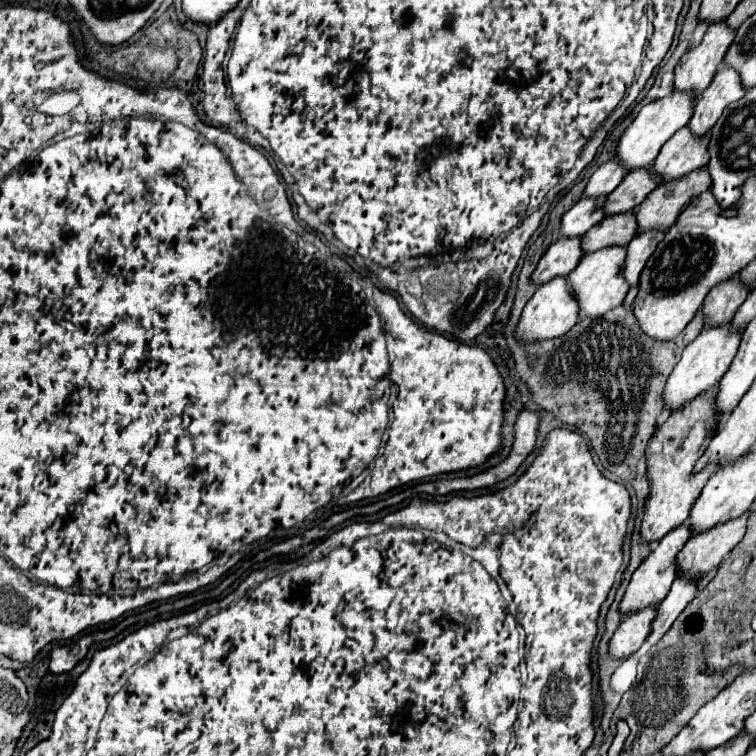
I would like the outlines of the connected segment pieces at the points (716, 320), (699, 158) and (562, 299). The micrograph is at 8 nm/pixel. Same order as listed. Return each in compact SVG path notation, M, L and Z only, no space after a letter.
M732 277L730 281L718 283L704 301L704 315L706 315L706 325L724 325L730 323L738 307L746 301L750 289L742 289L738 285L738 279Z
M686 125L666 141L652 167L656 173L662 175L662 181L680 179L686 173L708 165L710 161L708 143L710 135L694 137L694 133L690 133Z
M556 277L544 285L540 285L538 291L534 293L534 297L528 301L528 305L524 307L522 319L518 323L516 337L520 341L554 339L554 337L564 335L568 329L572 329L578 323L578 317L580 317L580 309L578 309L578 303L574 301L574 293L572 293L566 277Z

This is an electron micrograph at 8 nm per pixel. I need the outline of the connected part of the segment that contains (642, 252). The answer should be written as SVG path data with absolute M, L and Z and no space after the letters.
M650 229L650 231L644 231L640 235L636 235L630 245L628 245L628 257L626 257L626 265L624 265L624 275L626 275L626 281L634 287L638 283L638 277L640 277L640 271L644 269L646 261L650 259L650 255L654 253L658 241L662 241L664 237L664 231L658 231L658 229Z

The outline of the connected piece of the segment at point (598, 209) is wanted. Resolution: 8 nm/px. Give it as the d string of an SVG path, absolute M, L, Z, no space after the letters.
M582 197L570 211L564 213L560 233L564 237L582 237L588 229L592 229L596 223L604 219L606 215L604 203L606 203L606 197L600 197L600 199Z

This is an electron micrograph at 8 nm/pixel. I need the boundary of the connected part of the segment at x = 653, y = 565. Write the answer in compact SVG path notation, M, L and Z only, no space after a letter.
M684 523L680 527L676 527L674 531L670 531L664 539L658 541L656 549L642 561L642 565L634 571L632 575L632 581L626 589L626 595L620 603L620 611L622 615L628 615L632 611L638 611L642 607L648 607L648 605L658 605L666 593L670 591L670 585L674 581L674 577L678 577L678 565L676 565L676 555L680 553L680 549L686 545L686 541L692 537L692 529L690 529L690 523Z

